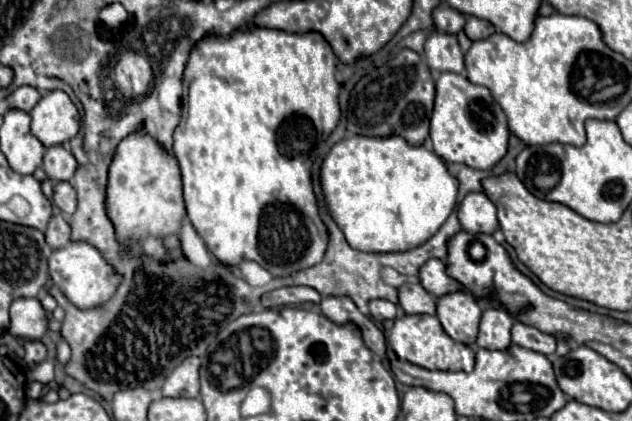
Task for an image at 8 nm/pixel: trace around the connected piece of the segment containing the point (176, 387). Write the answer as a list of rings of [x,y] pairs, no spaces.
[[[188,356],[186,360],[182,360],[182,364],[178,364],[164,380],[162,394],[172,398],[196,398],[200,394],[198,368],[200,368],[198,356]]]

